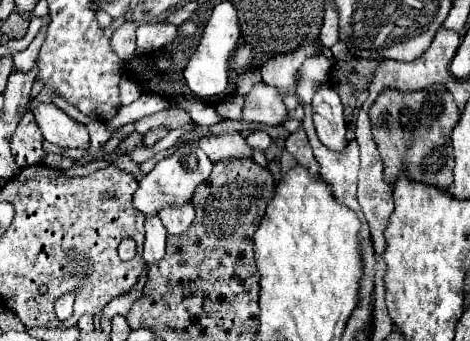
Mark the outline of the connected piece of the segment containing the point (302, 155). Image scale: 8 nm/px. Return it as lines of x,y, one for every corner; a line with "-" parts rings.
299,128
297,132
293,132
293,134
287,138
285,148
287,148
289,154
295,156
295,160
297,160
301,166
305,166
305,168
309,170
309,174
311,174
313,178
319,176
319,164
315,162
313,150
311,150
311,146
309,146
309,140
307,140
307,134
305,134
303,128

